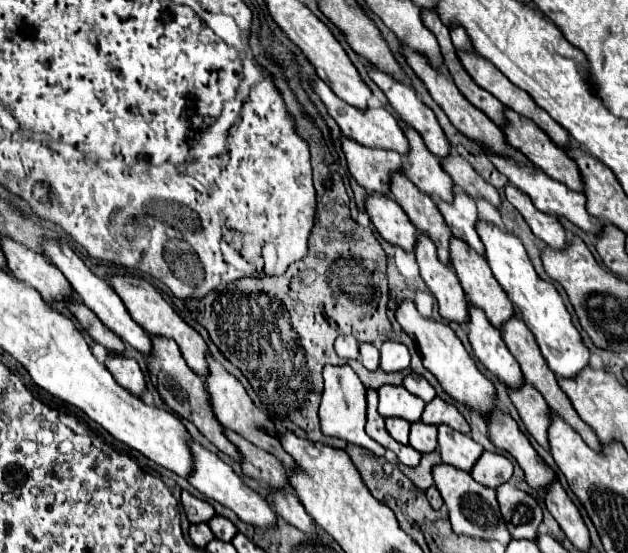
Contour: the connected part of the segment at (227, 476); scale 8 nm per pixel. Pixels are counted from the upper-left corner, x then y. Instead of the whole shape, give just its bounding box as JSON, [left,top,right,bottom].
[189,444,277,530]

